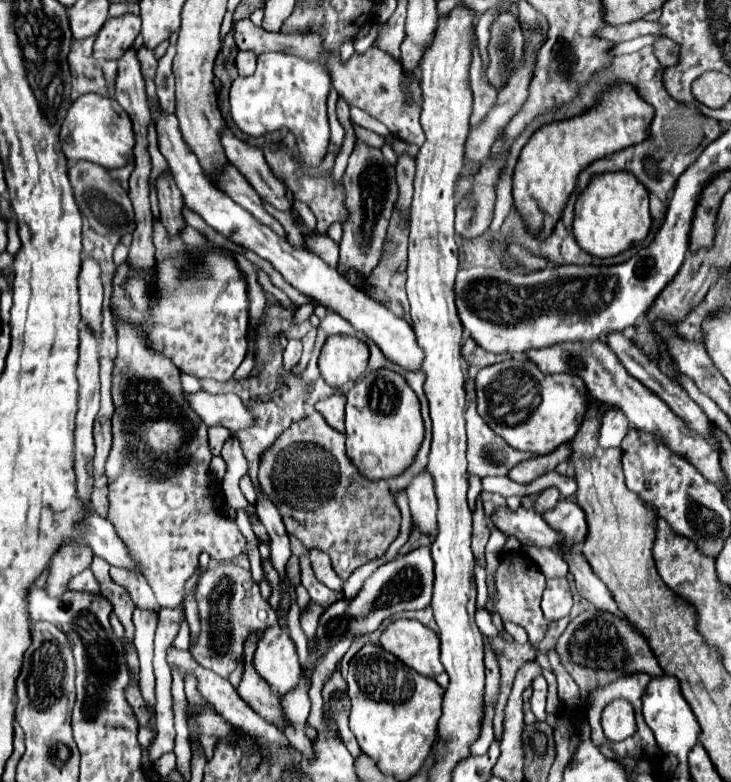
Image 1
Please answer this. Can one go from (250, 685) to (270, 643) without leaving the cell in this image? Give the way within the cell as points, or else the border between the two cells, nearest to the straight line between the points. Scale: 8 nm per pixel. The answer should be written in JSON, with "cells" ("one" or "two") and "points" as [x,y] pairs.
{"cells":"two","points":[[258,643],[253,658],[255,670],[262,676],[262,679],[265,679],[265,682],[274,690],[274,693],[279,696]]}

